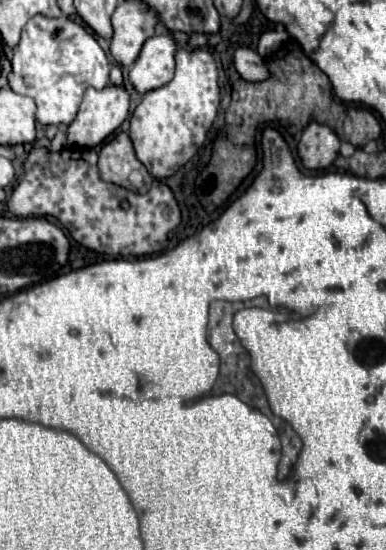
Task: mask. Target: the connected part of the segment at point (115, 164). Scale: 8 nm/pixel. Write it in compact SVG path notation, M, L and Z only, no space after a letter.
M119 132L111 142L107 142L101 148L101 152L99 152L99 172L101 172L101 178L105 182L135 190L127 180L129 172L135 170L135 168L141 170L141 174L145 176L145 186L151 186L151 176L147 174L145 166L137 160L133 146L131 146L131 140L125 132Z

